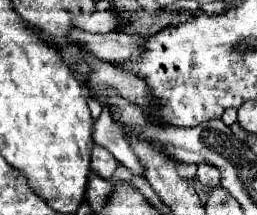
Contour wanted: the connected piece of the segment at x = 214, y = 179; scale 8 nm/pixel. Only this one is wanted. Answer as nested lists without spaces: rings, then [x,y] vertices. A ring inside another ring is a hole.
[[[200,164],[196,170],[196,180],[206,188],[214,188],[220,184],[220,172],[216,172],[210,164]]]

